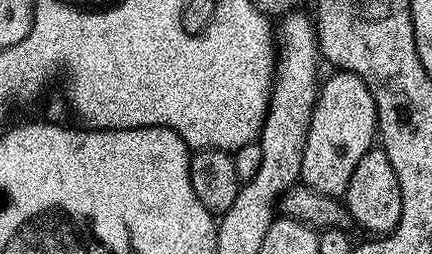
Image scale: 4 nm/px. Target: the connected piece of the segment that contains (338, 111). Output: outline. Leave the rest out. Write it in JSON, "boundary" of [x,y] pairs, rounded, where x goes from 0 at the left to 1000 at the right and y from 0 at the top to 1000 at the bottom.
{"boundary":[[[787,276],[769,291],[773,299],[755,315],[750,303],[725,421],[711,559],[701,575],[694,720],[750,772],[789,780],[813,717],[813,685],[822,685],[822,654],[831,654],[831,622],[840,622],[875,547],[873,421],[840,307]]]}

